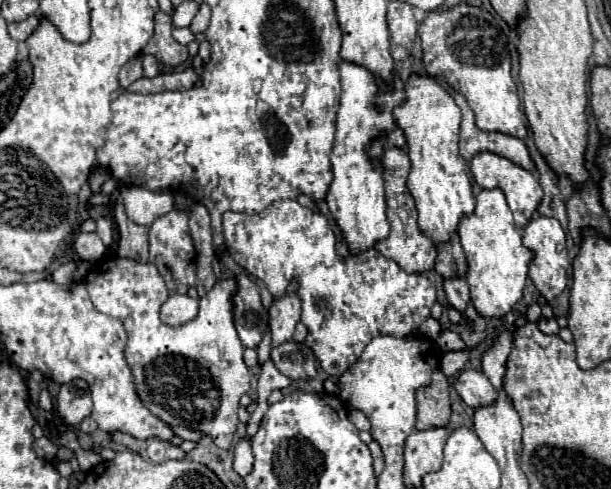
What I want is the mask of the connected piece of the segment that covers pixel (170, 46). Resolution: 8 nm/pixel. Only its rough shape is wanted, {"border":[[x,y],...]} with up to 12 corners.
{"border":[[155,16],[155,34],[143,48],[167,66],[189,58],[171,36],[171,16]]}

